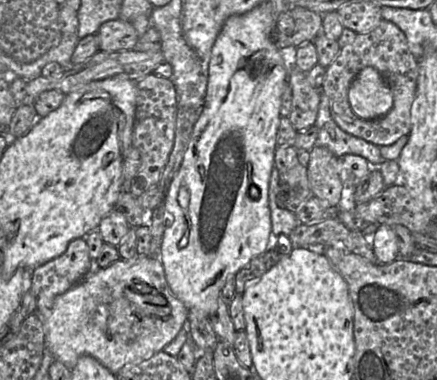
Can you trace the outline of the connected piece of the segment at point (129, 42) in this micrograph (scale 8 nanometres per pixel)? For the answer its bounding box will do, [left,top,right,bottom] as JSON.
[97,18,139,51]

